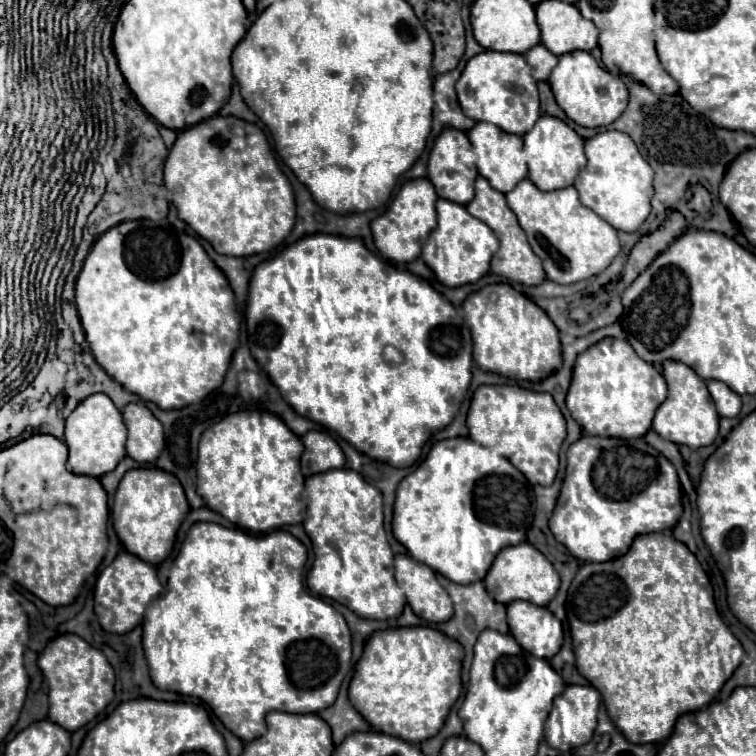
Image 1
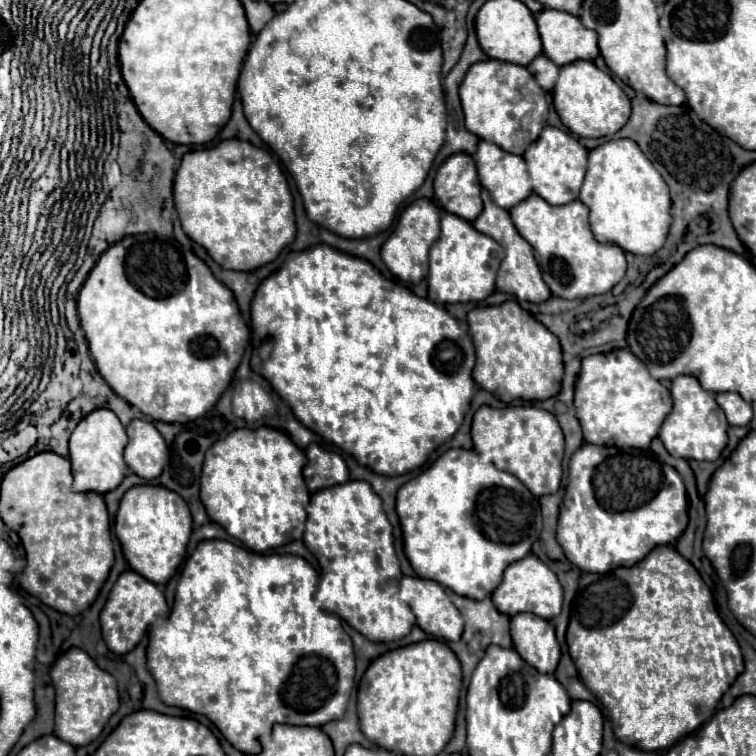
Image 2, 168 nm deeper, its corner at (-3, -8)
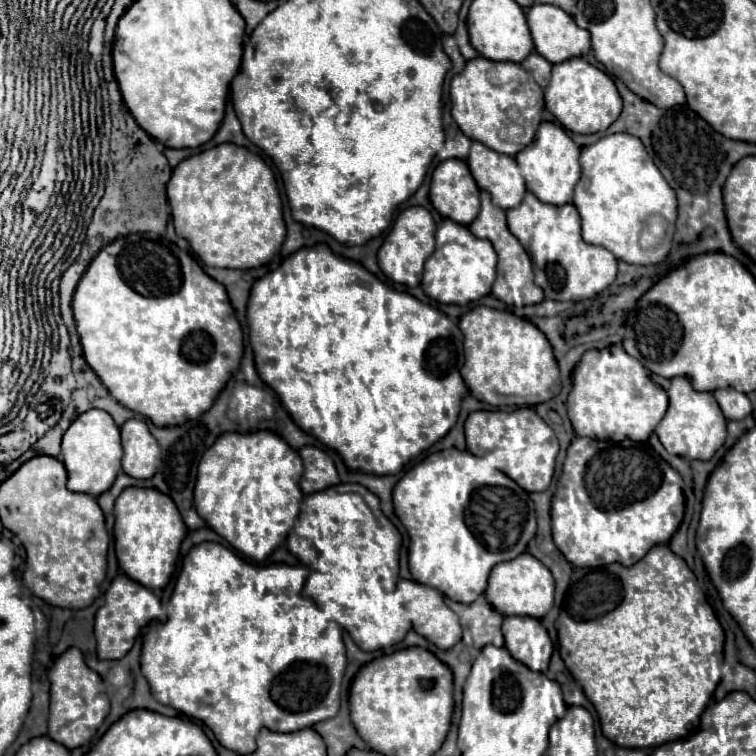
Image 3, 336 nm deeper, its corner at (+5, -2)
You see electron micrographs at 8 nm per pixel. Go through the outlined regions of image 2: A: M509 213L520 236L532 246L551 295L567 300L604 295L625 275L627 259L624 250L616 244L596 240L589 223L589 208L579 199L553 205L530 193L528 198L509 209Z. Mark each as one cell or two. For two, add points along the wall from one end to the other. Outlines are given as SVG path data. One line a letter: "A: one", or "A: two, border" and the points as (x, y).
A: one

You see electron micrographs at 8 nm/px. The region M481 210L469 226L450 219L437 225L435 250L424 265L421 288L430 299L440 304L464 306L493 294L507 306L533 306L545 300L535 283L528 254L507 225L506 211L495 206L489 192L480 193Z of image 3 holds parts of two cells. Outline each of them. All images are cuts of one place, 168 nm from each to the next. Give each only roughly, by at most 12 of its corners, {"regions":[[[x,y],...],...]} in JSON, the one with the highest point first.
{"regions":[[[489,192],[467,228],[492,243],[491,294],[507,306],[545,300],[528,254]],[[444,219],[421,288],[440,304],[491,294],[497,255]]]}

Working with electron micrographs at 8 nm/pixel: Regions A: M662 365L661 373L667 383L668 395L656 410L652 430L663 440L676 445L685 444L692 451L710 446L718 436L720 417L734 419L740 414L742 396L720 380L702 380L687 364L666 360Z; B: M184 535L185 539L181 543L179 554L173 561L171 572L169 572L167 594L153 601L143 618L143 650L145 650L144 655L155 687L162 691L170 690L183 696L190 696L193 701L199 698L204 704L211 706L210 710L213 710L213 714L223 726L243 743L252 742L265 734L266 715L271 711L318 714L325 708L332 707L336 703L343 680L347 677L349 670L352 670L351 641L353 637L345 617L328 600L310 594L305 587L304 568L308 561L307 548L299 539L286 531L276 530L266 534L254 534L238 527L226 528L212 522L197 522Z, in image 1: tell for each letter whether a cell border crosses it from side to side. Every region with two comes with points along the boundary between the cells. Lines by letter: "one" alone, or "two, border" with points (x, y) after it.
A: two, border (706, 380), (706, 386), (712, 402), (720, 416)
B: one

